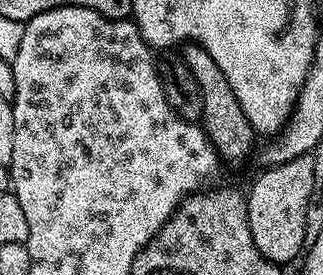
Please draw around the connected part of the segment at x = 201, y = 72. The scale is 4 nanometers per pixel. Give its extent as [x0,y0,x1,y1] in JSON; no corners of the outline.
[180,43,256,160]

